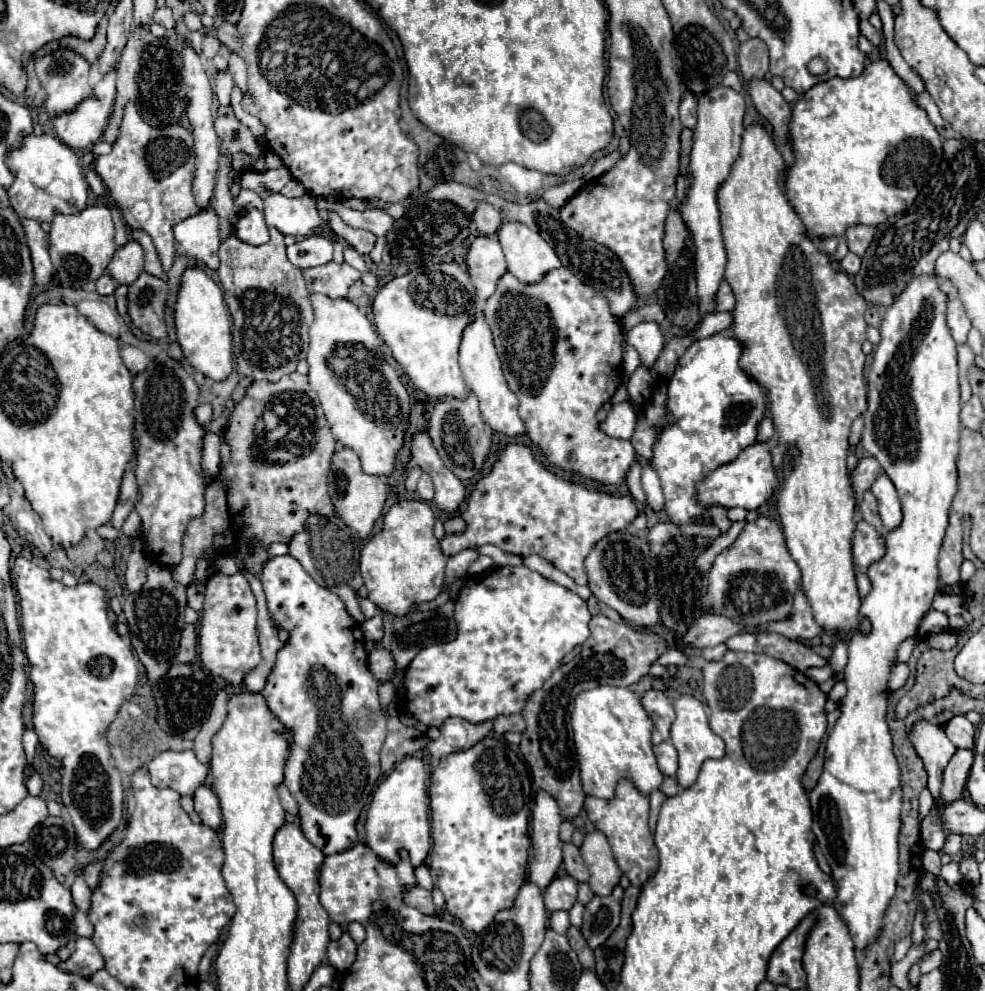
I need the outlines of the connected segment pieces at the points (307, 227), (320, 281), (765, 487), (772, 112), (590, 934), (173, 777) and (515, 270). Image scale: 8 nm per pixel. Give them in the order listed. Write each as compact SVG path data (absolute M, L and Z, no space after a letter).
M270 192L264 198L264 204L266 224L278 228L282 234L292 234L300 238L320 226L314 196L304 194L300 198L286 198L278 192Z
M330 262L304 270L304 278L310 292L320 292L330 298L348 298L348 290L360 278L360 272L346 262Z
M770 438L768 442L758 442L758 444L742 450L740 456L734 462L730 462L726 466L720 466L704 482L698 484L698 488L700 488L698 500L704 506L722 504L726 508L742 506L746 510L754 510L754 508L762 506L768 498L772 498L774 490L778 488L778 484L782 480L780 474L776 474L778 468L772 462L772 450L776 448L776 444L778 444L778 440L776 438Z
M752 78L748 84L748 92L756 110L772 124L774 136L780 138L780 152L784 156L786 166L792 166L792 148L788 144L788 120L790 120L790 104L782 98L782 94L764 78Z
M616 886L610 896L594 896L586 906L582 936L586 938L590 948L598 948L600 944L604 944L606 938L620 924L622 896L624 896L624 890Z
M192 750L162 752L148 764L148 770L156 788L172 788L180 796L194 796L208 778L208 766Z
M504 222L498 230L498 240L506 254L510 274L524 284L536 284L548 270L562 266L552 246L520 222Z

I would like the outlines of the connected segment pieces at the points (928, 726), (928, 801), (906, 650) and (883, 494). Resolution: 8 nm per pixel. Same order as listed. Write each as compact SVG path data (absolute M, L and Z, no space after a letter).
M922 720L914 726L910 740L912 740L916 752L920 754L920 758L924 760L924 766L928 772L928 790L932 792L934 800L938 800L944 766L948 766L956 748L948 740L942 726L936 726L926 720Z
M922 790L922 794L920 794L920 822L930 814L932 804L934 804L934 800L932 800L930 792L928 790Z
M912 636L912 638L908 638L908 640L904 640L900 646L898 646L898 652L896 652L896 658L900 660L902 658L902 662L906 662L908 658L910 658L910 654L912 654L912 650L914 650L914 646L918 644L918 640L916 640L916 636Z
M882 476L882 478L878 478L872 484L870 490L878 498L878 512L880 512L884 528L886 530L896 530L896 526L900 526L902 508L900 508L900 500L898 500L898 494L896 494L896 488L892 486L892 480Z

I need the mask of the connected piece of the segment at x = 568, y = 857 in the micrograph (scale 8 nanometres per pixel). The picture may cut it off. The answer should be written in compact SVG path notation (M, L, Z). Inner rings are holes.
M572 842L564 844L564 870L566 870L568 876L576 878L578 884L588 882L588 870L586 870L586 866L582 862L580 850Z

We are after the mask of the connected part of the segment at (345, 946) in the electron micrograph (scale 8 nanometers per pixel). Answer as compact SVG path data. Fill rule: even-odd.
M344 932L340 940L330 942L328 960L338 972L346 972L354 964L354 960L356 960L356 944L350 938L348 932Z

